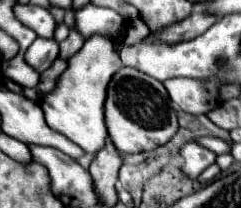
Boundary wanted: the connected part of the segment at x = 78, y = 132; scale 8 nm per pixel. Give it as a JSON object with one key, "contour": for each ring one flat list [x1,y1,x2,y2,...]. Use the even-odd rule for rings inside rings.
{"contour":[[93,35,83,47,67,59,67,69,57,77,55,89,41,97,41,109,47,125,77,143,85,153,97,153,107,143,107,129,103,123,105,91,111,75,121,67,121,59,111,43,101,35]]}

